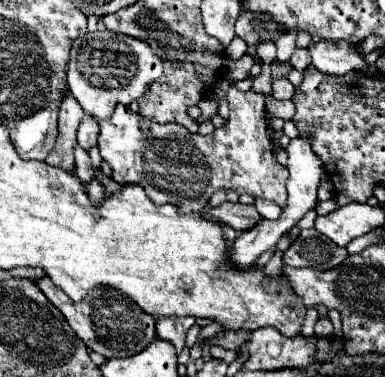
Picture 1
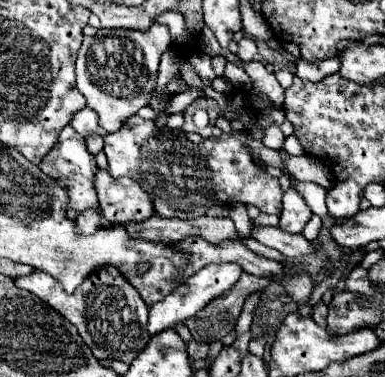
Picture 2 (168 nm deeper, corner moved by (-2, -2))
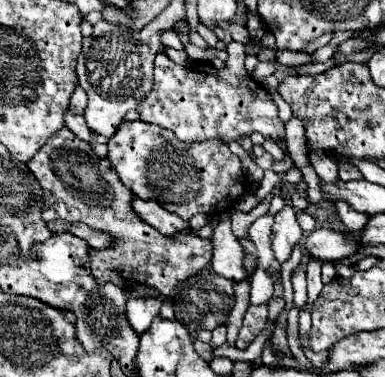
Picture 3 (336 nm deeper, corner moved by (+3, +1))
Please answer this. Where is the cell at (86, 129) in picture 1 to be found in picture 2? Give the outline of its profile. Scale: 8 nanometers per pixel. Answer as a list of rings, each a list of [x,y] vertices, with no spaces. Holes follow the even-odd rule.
[[[83,107],[81,111],[77,111],[71,119],[71,127],[81,135],[81,137],[95,137],[95,135],[105,136],[106,132],[101,129],[99,121],[97,121],[97,113],[89,111],[87,107]]]

